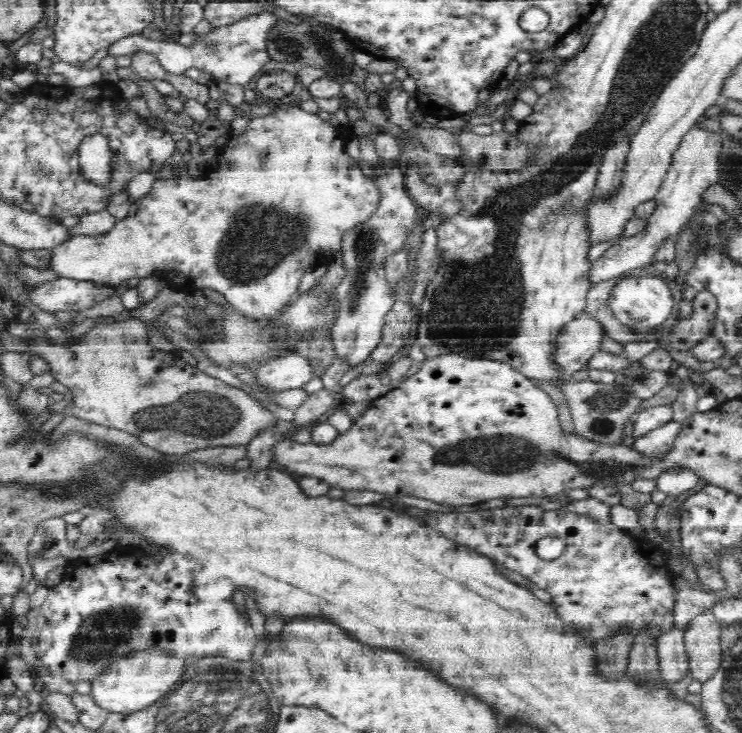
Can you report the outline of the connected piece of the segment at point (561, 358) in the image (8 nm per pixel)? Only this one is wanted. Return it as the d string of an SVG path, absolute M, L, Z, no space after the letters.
M590 312L580 313L572 322L565 326L562 336L558 338L556 361L566 367L566 379L572 381L572 374L586 365L589 360L602 350L602 342L606 340L604 324Z

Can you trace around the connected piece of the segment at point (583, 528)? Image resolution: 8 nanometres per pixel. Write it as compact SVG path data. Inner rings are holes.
M538 506L504 507L481 510L475 513L442 514L430 512L424 523L440 530L448 538L468 546L477 553L496 559L504 567L519 573L536 583L552 596L551 608L559 620L566 624L570 635L582 638L590 645L607 645L607 640L619 635L628 635L636 640L646 637L654 646L660 638L675 628L674 607L676 604L676 568L666 558L661 546L644 538L636 539L622 532L614 524L600 525L598 522L559 509L542 510ZM548 536L566 540L564 554L559 559L543 560L536 554L536 542Z

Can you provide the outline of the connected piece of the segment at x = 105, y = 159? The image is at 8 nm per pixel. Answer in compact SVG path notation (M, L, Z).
M103 135L86 137L79 149L81 167L86 178L95 183L105 183L110 175L111 152Z

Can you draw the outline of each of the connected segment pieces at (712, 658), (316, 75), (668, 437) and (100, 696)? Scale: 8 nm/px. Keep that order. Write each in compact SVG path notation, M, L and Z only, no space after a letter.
M710 610L694 618L684 628L684 639L691 682L705 684L721 666L720 647L722 624Z
M304 67L299 68L297 73L298 87L300 94L296 100L286 102L286 104L278 104L272 110L272 114L266 116L256 116L239 132L238 135L228 135L228 140L221 148L220 158L216 161L211 169L202 176L192 176L190 172L186 174L172 174L172 176L158 176L152 182L150 190L136 201L136 212L132 216L127 216L122 220L117 220L116 224L108 231L94 236L71 236L64 239L62 242L49 248L49 257L47 258L47 266L57 276L73 278L79 281L106 281L106 283L120 283L132 277L145 277L153 270L164 271L164 279L168 285L181 290L184 284L194 284L197 289L212 288L221 292L232 309L244 311L250 315L272 316L276 311L280 310L286 302L296 294L302 276L306 274L309 267L318 266L319 264L328 264L331 259L342 251L344 238L357 228L369 220L380 208L380 200L382 193L378 186L362 172L362 166L355 160L348 151L346 146L350 144L354 135L354 126L350 126L348 122L331 122L322 120L318 113L306 112L301 108L301 102L308 101L313 98L309 92L309 87L317 79L329 76L329 73L324 68Z
M666 422L636 438L632 448L637 454L649 460L664 460L674 450L680 431L681 423Z
M162 651L132 653L130 656L117 658L99 676L96 676L90 684L89 695L98 706L111 713L131 713L142 710L174 688L186 663L188 661L167 656Z

